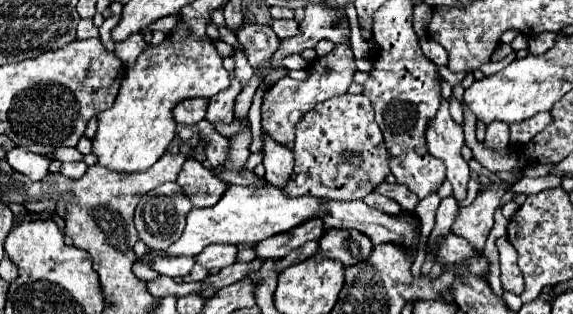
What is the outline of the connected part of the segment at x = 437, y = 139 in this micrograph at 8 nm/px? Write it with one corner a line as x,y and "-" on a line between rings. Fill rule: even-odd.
442,100
440,112
432,120
432,124
428,126
426,140
428,140
430,154
434,158
440,158
448,168
448,180
452,182
452,188
454,188
452,196
458,202
464,200
466,198
466,184
470,178
468,162
461,156
464,134
462,134
462,126
450,118
446,100

